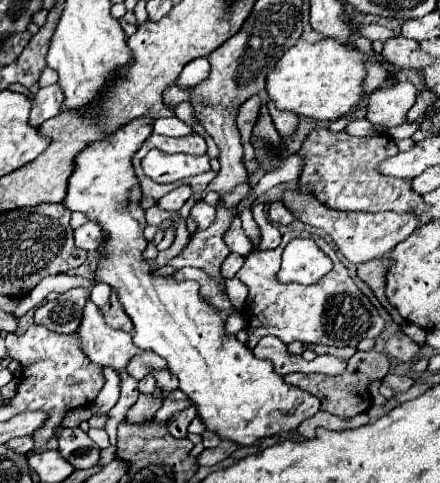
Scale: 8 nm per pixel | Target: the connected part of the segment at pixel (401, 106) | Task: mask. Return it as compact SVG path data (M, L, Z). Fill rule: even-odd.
M396 81L394 87L376 89L368 97L368 115L366 119L382 125L394 127L406 121L408 109L416 101L416 87L408 81Z

